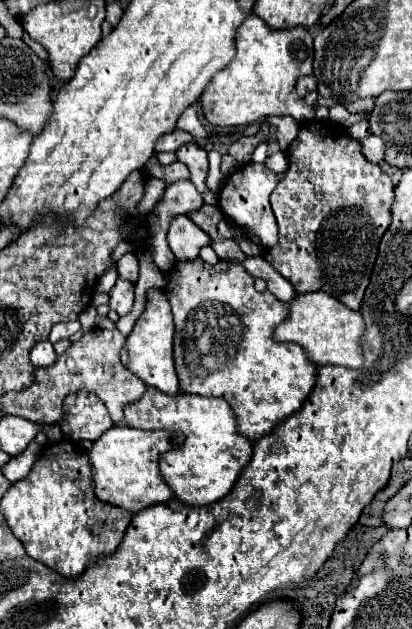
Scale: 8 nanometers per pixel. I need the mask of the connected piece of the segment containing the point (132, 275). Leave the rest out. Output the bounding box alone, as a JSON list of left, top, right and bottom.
[116,253,138,283]

